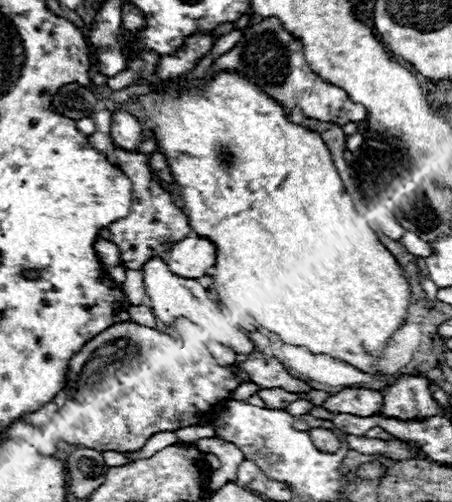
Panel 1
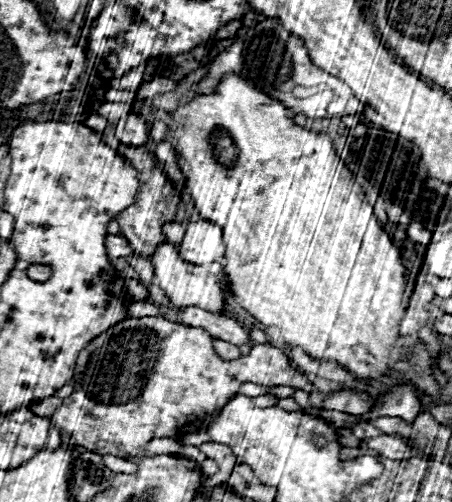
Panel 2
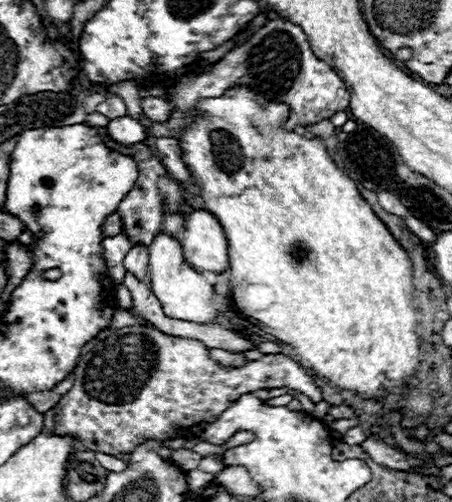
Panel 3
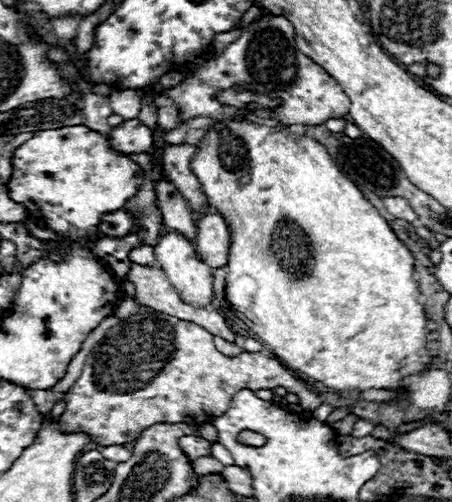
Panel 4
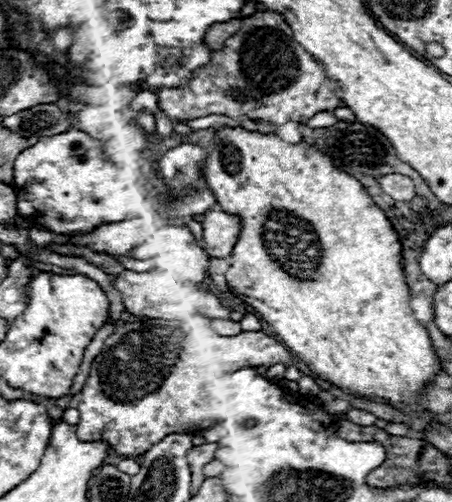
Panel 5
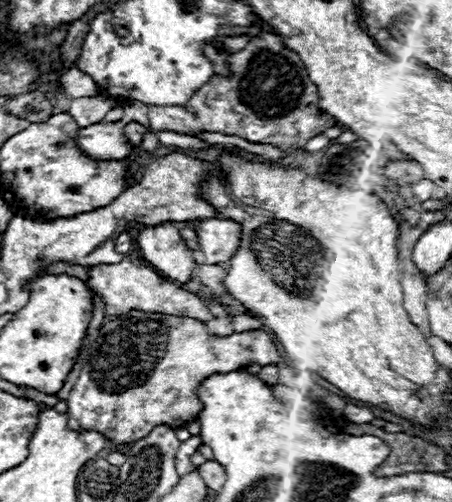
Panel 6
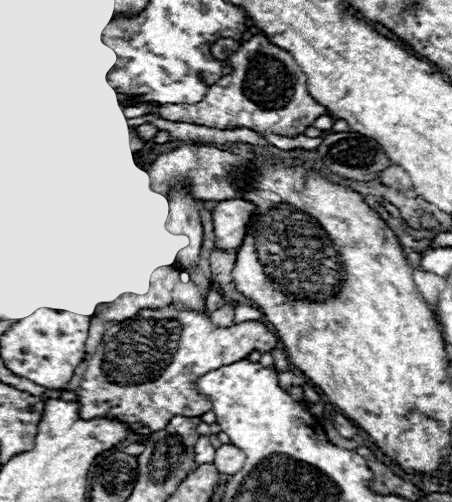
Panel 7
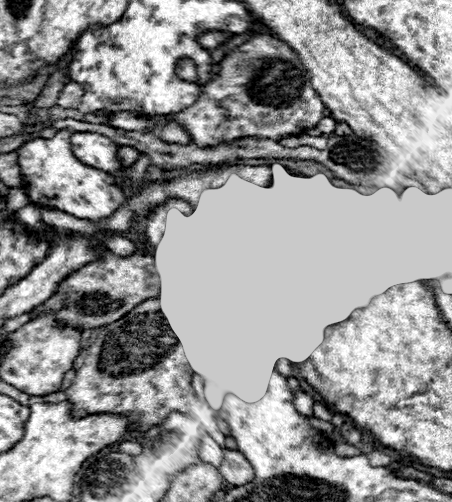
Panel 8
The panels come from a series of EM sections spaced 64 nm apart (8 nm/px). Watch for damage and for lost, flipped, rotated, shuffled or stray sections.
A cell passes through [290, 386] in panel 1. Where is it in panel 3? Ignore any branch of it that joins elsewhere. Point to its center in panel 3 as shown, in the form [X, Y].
[142, 384]

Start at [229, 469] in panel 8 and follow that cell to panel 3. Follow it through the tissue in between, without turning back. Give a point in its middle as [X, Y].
[237, 481]

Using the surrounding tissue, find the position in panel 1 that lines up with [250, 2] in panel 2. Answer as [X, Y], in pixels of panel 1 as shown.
[244, 7]

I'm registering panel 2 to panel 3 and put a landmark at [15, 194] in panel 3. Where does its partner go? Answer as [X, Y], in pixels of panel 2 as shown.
[16, 186]

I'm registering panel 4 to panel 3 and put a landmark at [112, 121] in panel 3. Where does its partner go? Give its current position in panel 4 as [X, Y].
[120, 123]

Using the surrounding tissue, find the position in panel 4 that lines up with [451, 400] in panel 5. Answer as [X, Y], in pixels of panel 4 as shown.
[447, 403]

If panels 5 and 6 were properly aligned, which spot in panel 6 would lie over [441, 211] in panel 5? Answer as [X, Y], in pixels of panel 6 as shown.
[446, 202]

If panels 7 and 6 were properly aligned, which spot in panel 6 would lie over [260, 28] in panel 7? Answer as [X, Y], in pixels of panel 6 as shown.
[269, 27]

